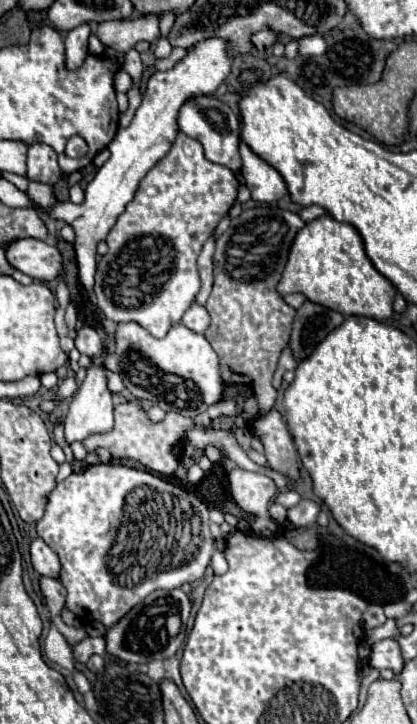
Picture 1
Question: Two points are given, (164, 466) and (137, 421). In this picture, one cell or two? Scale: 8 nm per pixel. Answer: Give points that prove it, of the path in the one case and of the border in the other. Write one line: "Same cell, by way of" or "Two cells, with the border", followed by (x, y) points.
Same cell, by way of (140, 446)

